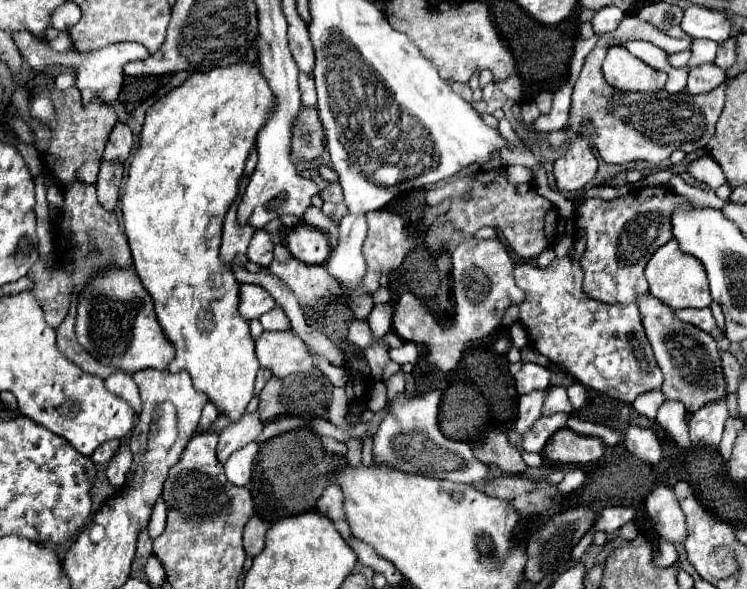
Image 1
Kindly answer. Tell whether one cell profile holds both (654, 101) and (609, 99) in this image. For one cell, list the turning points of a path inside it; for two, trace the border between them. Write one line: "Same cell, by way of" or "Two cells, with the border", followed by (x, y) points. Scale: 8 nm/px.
Same cell, by way of (632, 98)

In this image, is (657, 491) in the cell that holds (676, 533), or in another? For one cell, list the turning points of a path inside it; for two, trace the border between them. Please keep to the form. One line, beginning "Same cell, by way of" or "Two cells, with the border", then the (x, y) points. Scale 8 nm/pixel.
Same cell, by way of (668, 511)

